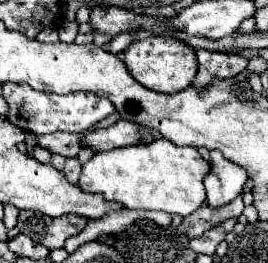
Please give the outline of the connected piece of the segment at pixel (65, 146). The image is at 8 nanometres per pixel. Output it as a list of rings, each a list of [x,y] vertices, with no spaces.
[[[51,133],[37,137],[37,145],[63,157],[77,157],[81,151],[81,139],[83,133]]]

